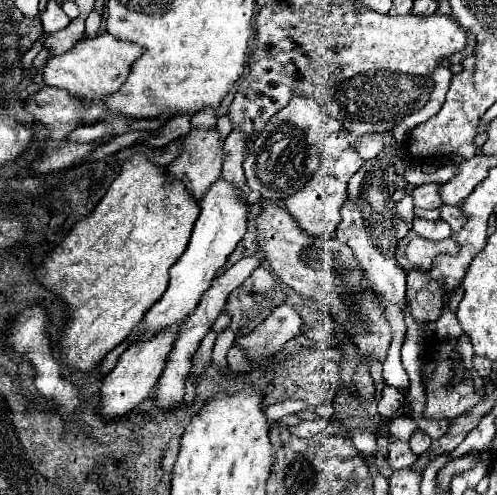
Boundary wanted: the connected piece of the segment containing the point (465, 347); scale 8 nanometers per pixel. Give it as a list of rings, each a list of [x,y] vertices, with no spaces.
[[[462,334],[461,337],[459,338],[459,342],[460,342],[459,347],[460,354],[462,355],[462,360],[465,363],[465,367],[468,370],[472,370],[473,369],[472,359],[474,356],[474,350],[470,342],[470,339],[466,334]]]

